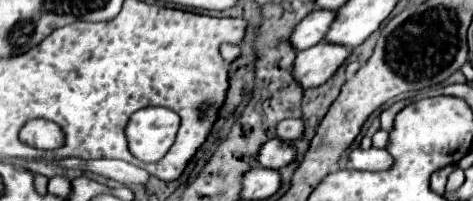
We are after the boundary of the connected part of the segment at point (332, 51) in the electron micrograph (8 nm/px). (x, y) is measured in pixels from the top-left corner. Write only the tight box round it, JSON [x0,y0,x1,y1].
[294,42,350,88]

